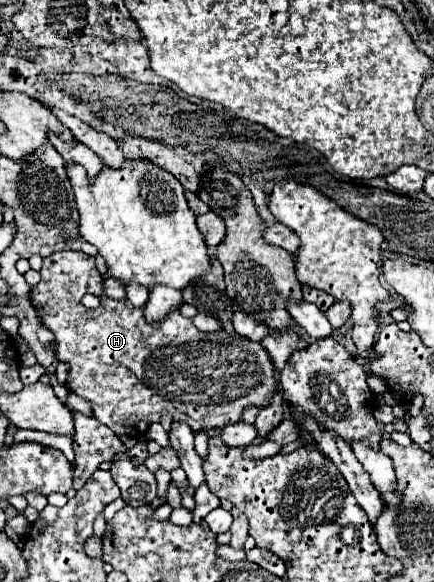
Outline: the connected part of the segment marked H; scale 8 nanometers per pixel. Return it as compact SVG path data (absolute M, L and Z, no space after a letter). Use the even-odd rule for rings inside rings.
M58 251L48 255L40 273L40 283L30 289L30 301L40 321L56 335L52 345L56 359L70 367L66 387L90 401L92 415L118 437L144 435L162 415L170 415L176 423L190 425L194 433L214 427L224 429L236 423L248 405L262 407L278 387L276 369L270 365L270 357L260 343L252 343L240 335L230 337L224 331L202 333L192 325L192 319L182 317L178 309L170 311L160 325L148 325L142 309L134 309L126 299L114 301L102 293L104 279L96 269L94 257L82 251ZM86 293L100 297L102 303L96 309L86 309L80 303Z

